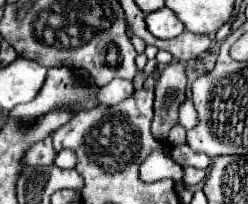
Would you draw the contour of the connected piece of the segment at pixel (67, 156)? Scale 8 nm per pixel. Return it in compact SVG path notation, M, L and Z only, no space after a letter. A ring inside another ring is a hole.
M60 151L54 159L54 165L60 169L72 169L76 165L76 153L74 151Z

